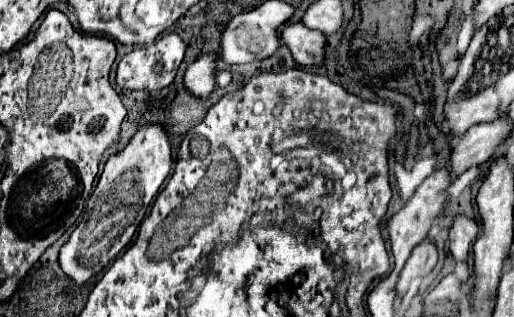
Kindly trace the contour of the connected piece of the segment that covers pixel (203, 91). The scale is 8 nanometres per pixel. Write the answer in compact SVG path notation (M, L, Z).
M215 53L201 55L185 71L185 87L197 97L207 97L215 87L215 67Z

